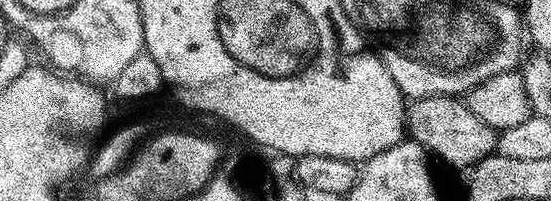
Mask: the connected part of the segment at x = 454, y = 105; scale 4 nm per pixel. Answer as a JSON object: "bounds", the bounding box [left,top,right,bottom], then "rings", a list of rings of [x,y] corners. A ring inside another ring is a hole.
{"bounds":[406,97,496,171],"rings":[[[419,97],[409,102],[406,110],[406,128],[409,136],[427,154],[439,157],[455,171],[461,171],[480,159],[489,157],[496,149],[496,131],[488,127],[458,97]]]}

